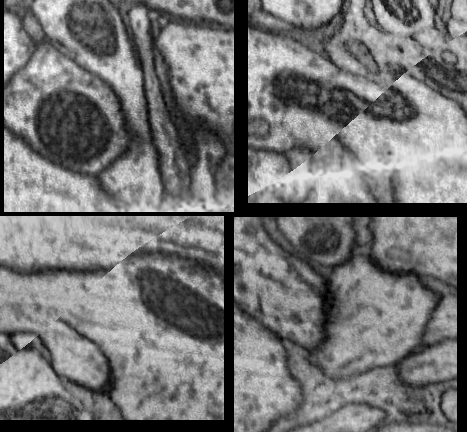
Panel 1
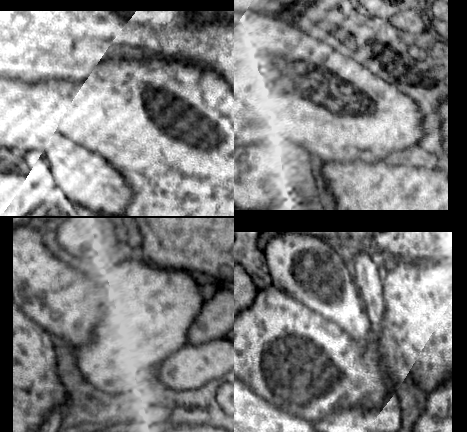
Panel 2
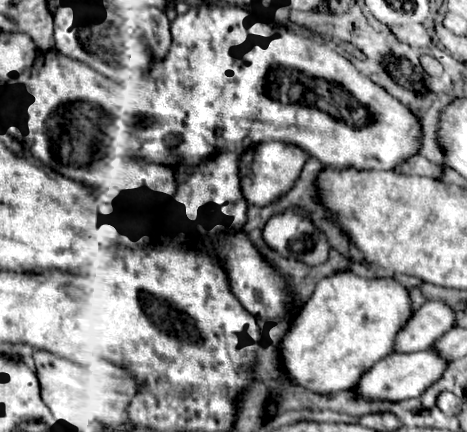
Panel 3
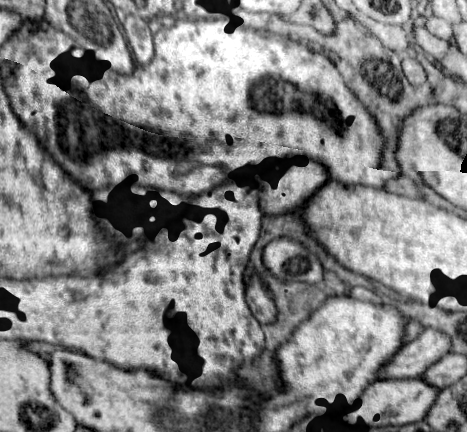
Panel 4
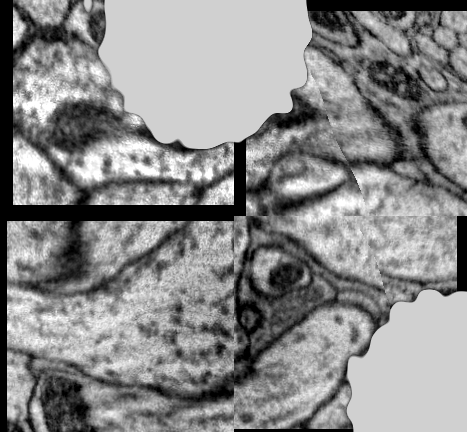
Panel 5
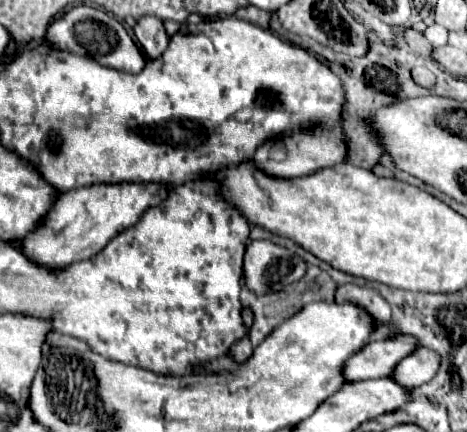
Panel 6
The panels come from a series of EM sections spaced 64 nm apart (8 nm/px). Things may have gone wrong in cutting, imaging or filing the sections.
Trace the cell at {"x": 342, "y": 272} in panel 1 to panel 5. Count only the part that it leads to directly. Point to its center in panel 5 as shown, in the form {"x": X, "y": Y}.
{"x": 134, "y": 430}

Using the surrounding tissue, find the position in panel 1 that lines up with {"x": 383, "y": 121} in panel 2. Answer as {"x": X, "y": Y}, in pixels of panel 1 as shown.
{"x": 415, "y": 125}

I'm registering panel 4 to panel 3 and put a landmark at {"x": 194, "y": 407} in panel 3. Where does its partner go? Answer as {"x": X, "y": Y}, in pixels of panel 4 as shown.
{"x": 204, "y": 416}

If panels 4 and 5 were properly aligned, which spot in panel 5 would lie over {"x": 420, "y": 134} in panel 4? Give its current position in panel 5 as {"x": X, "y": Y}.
{"x": 461, "y": 131}

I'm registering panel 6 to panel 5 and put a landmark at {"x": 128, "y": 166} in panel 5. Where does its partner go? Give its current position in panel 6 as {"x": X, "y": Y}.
{"x": 106, "y": 163}

